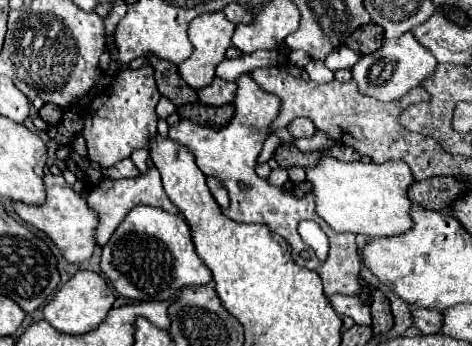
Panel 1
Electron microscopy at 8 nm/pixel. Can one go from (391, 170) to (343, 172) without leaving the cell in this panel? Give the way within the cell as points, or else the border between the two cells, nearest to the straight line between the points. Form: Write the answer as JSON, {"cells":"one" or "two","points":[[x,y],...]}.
{"cells":"one","points":[[376,173]]}

